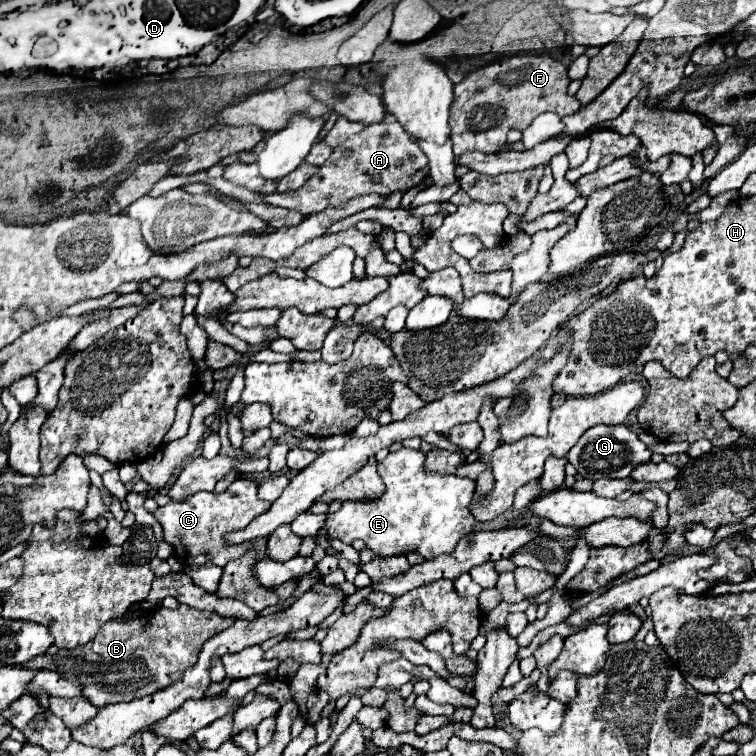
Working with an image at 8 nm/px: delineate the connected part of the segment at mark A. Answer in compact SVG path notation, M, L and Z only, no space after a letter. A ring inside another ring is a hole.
M385 120L381 124L365 126L365 130L345 144L337 146L337 152L319 168L319 174L309 178L303 188L293 192L273 192L265 196L271 206L283 206L297 210L301 214L315 214L329 206L343 208L351 198L363 194L389 196L399 190L405 192L427 178L427 156L421 152L417 142L397 124L395 120Z

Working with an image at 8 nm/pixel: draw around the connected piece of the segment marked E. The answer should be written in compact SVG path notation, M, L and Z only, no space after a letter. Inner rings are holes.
M401 448L397 452L389 452L389 456L379 462L379 474L385 482L385 494L377 502L361 504L361 502L345 502L339 512L333 512L325 520L327 534L333 538L343 540L345 544L351 544L353 540L363 540L369 550L375 552L375 556L405 556L407 550L423 550L419 552L425 556L425 560L437 558L441 554L453 554L457 542L471 534L477 520L469 512L469 502L475 494L475 482L471 478L461 478L455 474L443 474L443 472L429 472L425 470L425 454L421 450Z

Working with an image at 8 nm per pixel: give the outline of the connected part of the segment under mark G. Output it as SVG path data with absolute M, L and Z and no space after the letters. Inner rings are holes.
M593 426L589 428L577 444L569 450L567 460L577 468L577 472L583 478L599 480L601 476L613 476L613 478L629 478L631 472L651 460L651 448L627 426Z

